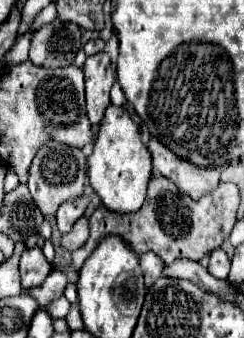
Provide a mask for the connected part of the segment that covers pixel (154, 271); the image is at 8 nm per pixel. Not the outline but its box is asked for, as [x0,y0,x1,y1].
[140,251,164,287]

